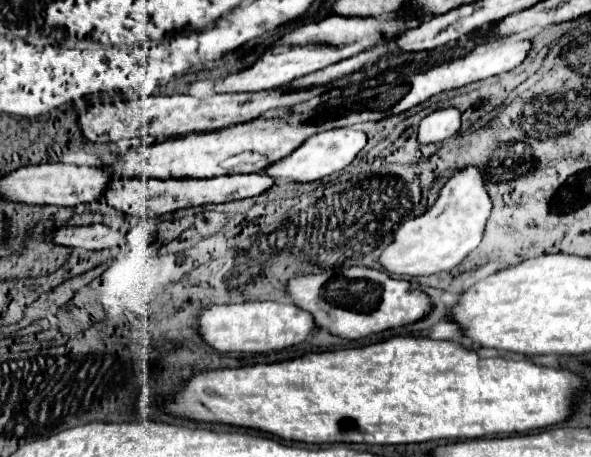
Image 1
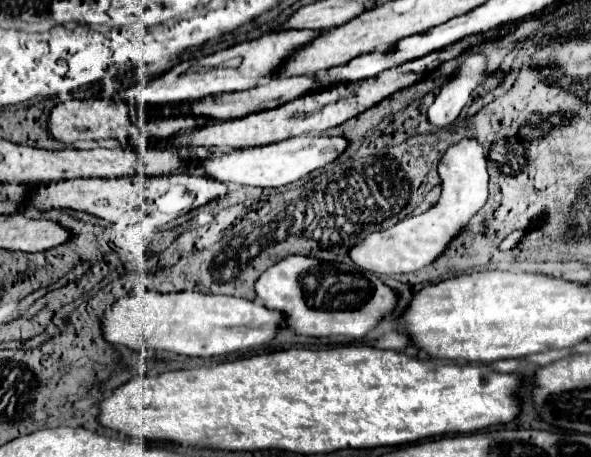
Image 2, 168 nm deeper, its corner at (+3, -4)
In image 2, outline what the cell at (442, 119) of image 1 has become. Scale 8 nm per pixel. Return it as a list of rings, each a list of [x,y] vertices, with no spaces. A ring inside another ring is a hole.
[[[469,54],[465,64],[457,70],[453,78],[449,78],[443,86],[431,108],[427,110],[427,118],[435,128],[451,126],[463,106],[469,102],[471,92],[487,78],[485,58],[481,54]]]

